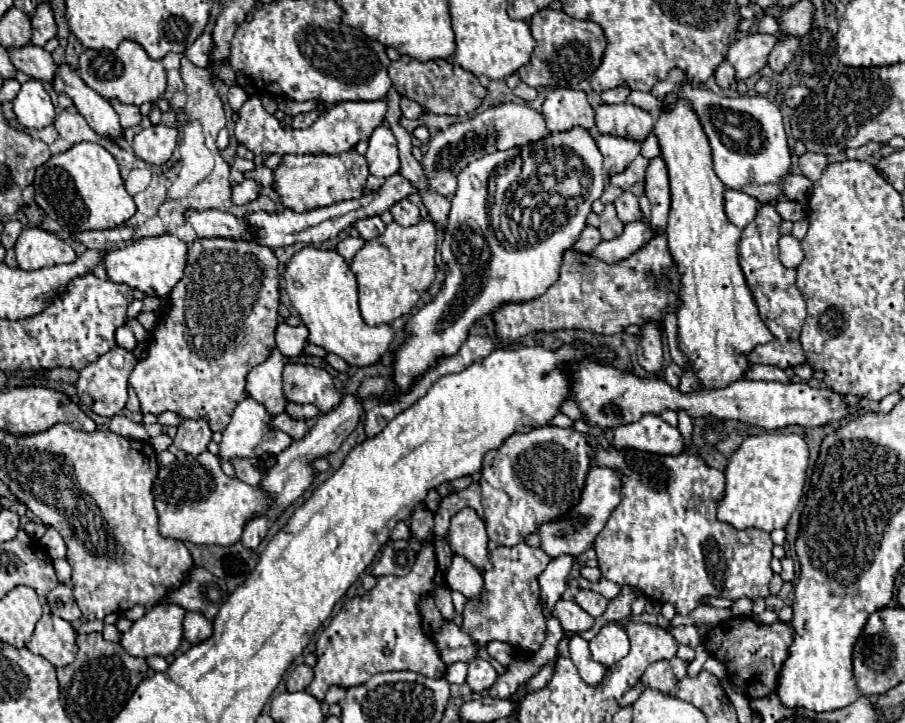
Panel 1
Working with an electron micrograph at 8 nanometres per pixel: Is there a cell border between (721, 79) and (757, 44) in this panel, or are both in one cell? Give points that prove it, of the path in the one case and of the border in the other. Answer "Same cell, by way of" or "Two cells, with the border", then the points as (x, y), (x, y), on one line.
Two cells, with the border (726, 58), (733, 65), (733, 68), (736, 70), (737, 80)

